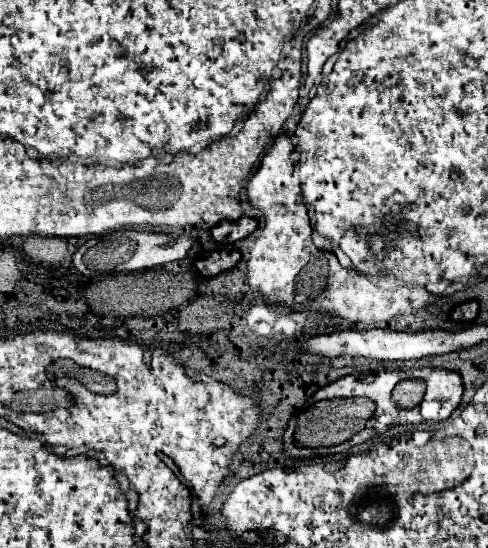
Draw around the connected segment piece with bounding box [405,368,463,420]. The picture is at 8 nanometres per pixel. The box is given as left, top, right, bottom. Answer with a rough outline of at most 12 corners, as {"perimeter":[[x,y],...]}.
{"perimeter":[[441,368],[407,370],[427,386],[425,400],[441,404],[447,420],[461,402],[457,372]]}

